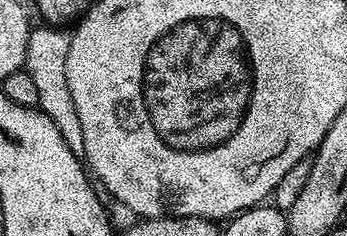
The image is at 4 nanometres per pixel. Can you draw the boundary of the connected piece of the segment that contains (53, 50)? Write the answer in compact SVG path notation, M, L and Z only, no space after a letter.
M41 24L41 27L30 29L27 40L27 52L25 53L25 65L23 69L31 76L31 80L37 85L39 91L39 109L48 116L59 128L59 136L67 140L67 148L75 155L84 155L83 150L83 128L79 124L79 116L75 116L75 103L71 100L71 91L67 88L67 48L69 47L70 35L64 34L64 29L53 24Z

